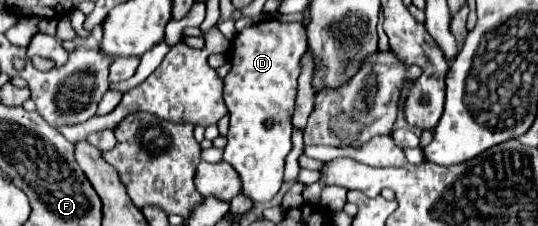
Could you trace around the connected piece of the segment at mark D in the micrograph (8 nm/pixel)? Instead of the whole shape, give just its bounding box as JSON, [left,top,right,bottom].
[224,18,306,202]

